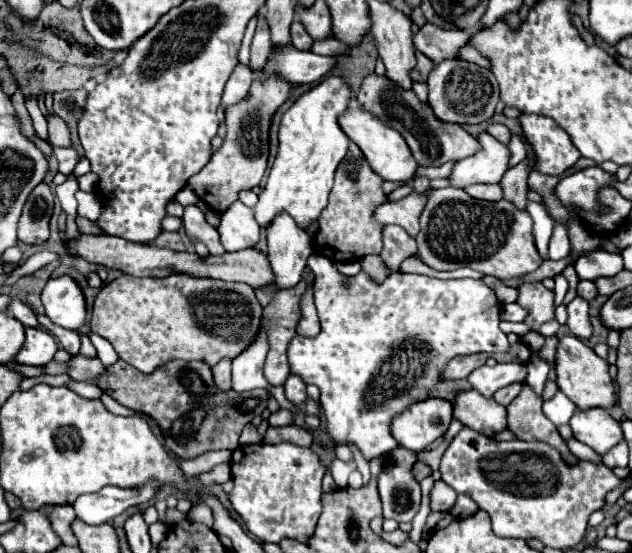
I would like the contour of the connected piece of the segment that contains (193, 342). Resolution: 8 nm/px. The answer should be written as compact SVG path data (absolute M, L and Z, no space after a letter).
M171 274L167 278L135 278L119 276L113 282L107 282L99 290L93 302L91 330L107 338L121 360L135 366L137 370L149 374L157 366L181 358L181 360L199 360L207 366L215 366L223 358L237 358L247 344L257 338L261 328L261 304L255 298L255 292L247 284L211 280L211 278L191 278L187 274Z

